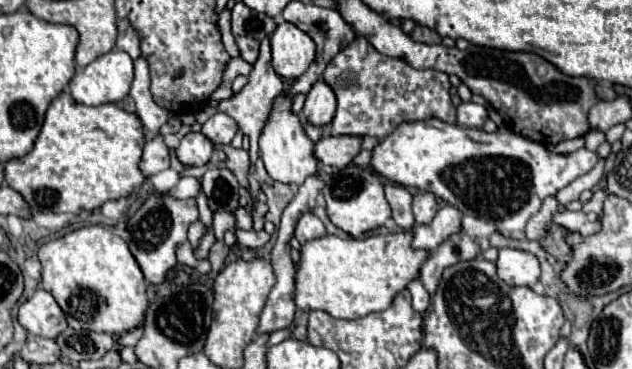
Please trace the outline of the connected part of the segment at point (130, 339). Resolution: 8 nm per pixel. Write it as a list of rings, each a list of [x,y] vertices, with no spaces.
[[[138,327],[138,329],[134,329],[134,331],[128,331],[128,333],[120,335],[120,337],[116,339],[116,345],[118,345],[118,347],[124,347],[124,345],[132,345],[132,347],[134,347],[140,337],[142,337],[142,329]]]

